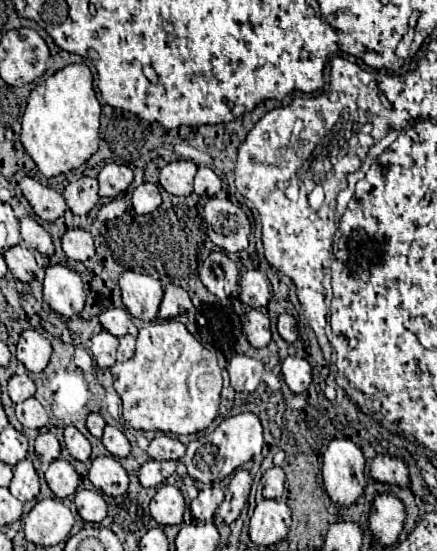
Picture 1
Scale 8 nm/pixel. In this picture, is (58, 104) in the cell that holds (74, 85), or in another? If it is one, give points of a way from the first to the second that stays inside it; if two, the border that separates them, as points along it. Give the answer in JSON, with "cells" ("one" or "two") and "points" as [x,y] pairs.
{"cells":"one","points":[[66,95]]}

